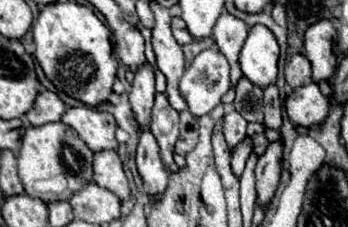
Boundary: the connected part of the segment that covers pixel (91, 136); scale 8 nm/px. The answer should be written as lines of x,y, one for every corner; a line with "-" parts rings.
88,106
66,108
62,122
72,126
92,152
118,148
118,142
114,136
116,120
108,112
98,112

